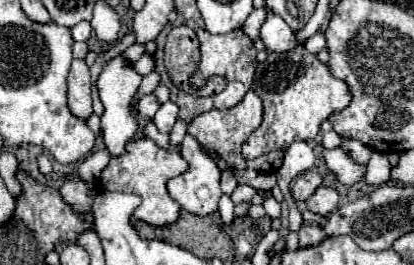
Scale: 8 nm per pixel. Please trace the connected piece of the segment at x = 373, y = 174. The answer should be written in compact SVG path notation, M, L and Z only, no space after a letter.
M373 151L369 163L367 163L367 171L365 171L365 181L371 185L383 185L389 181L389 171L391 165L387 161L387 155Z

